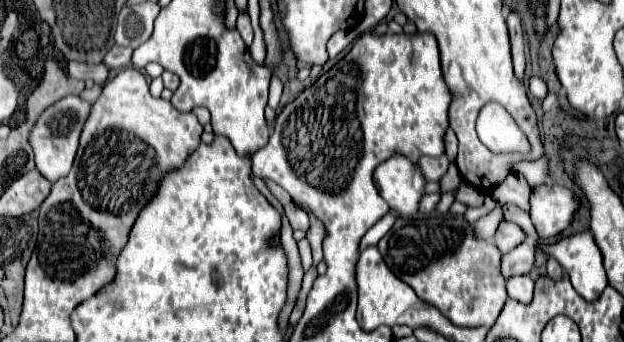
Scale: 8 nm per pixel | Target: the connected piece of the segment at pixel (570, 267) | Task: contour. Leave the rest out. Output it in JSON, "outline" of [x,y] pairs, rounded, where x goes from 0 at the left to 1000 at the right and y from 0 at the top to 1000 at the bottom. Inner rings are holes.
{"outline":[[[946,675],[907,693],[881,716],[878,734],[901,775],[917,839],[936,880],[952,886],[965,863],[974,822],[965,781],[965,740]]]}

